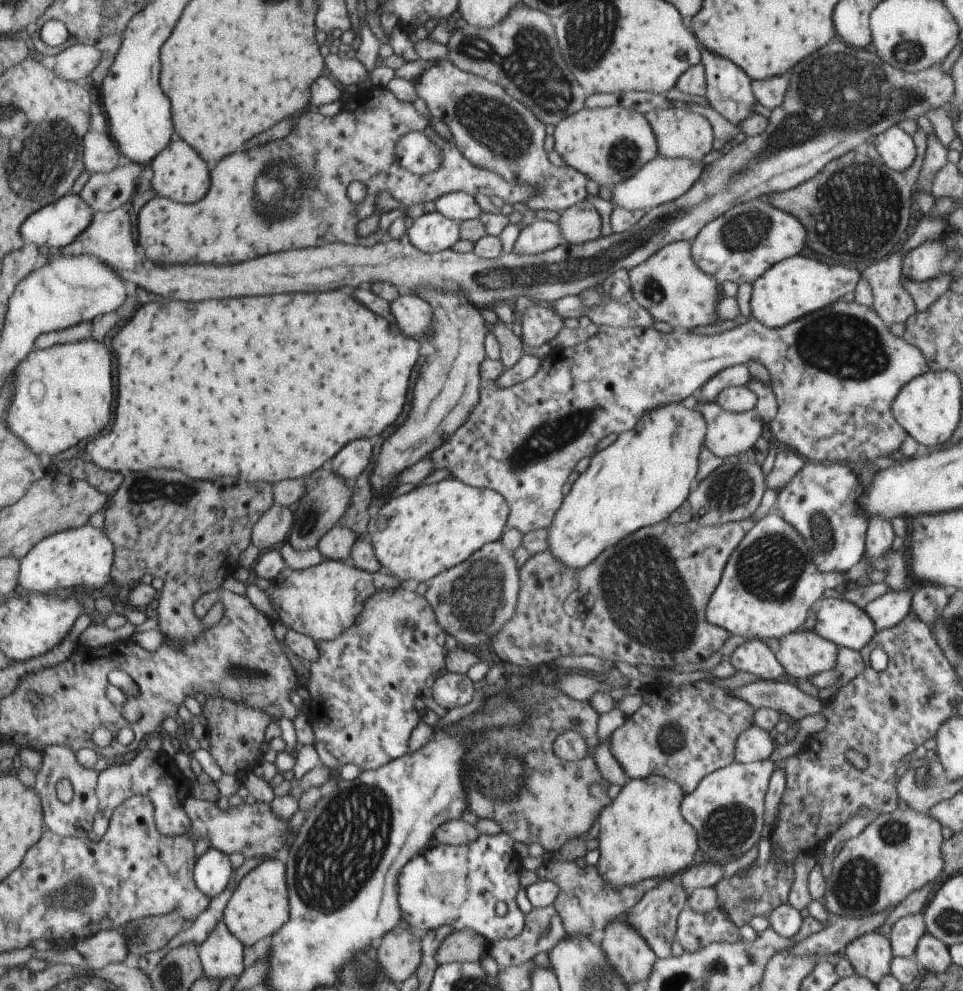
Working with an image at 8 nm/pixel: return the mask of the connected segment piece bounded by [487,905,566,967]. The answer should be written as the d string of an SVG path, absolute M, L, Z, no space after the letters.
M553 905L528 912L529 921L520 937L491 941L488 954L500 966L522 966L540 953L547 953L566 937L562 918Z

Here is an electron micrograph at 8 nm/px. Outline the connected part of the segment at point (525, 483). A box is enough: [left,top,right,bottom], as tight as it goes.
[429,302,929,534]

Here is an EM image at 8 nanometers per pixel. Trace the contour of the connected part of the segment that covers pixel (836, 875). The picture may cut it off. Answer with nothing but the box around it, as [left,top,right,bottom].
[822,808,944,918]

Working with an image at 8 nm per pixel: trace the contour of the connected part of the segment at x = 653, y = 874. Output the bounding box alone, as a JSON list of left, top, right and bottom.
[596,774,698,890]

